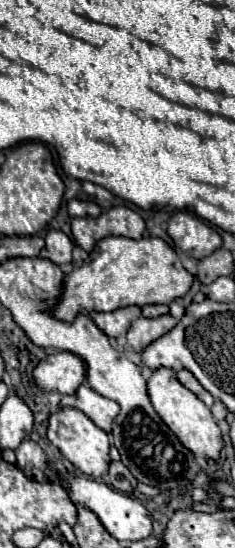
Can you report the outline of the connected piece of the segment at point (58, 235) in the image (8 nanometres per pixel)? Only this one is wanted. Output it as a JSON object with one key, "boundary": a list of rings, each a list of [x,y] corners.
{"boundary":[[[48,230],[46,246],[40,250],[40,258],[48,258],[54,264],[70,264],[72,262],[72,240],[62,230]]]}

